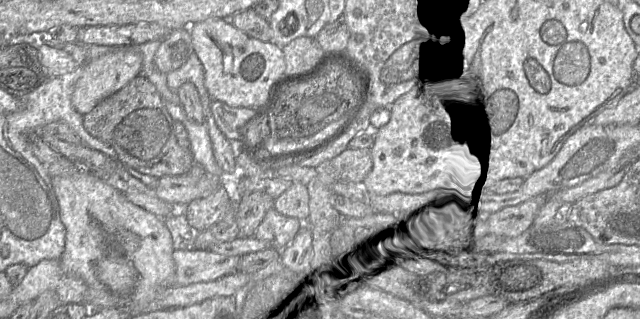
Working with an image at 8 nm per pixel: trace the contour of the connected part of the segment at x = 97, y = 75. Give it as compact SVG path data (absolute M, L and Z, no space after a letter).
M137 46L120 47L96 59L87 60L81 66L82 73L74 83L70 100L73 108L84 115L90 112L101 100L112 95L142 72L142 55Z

